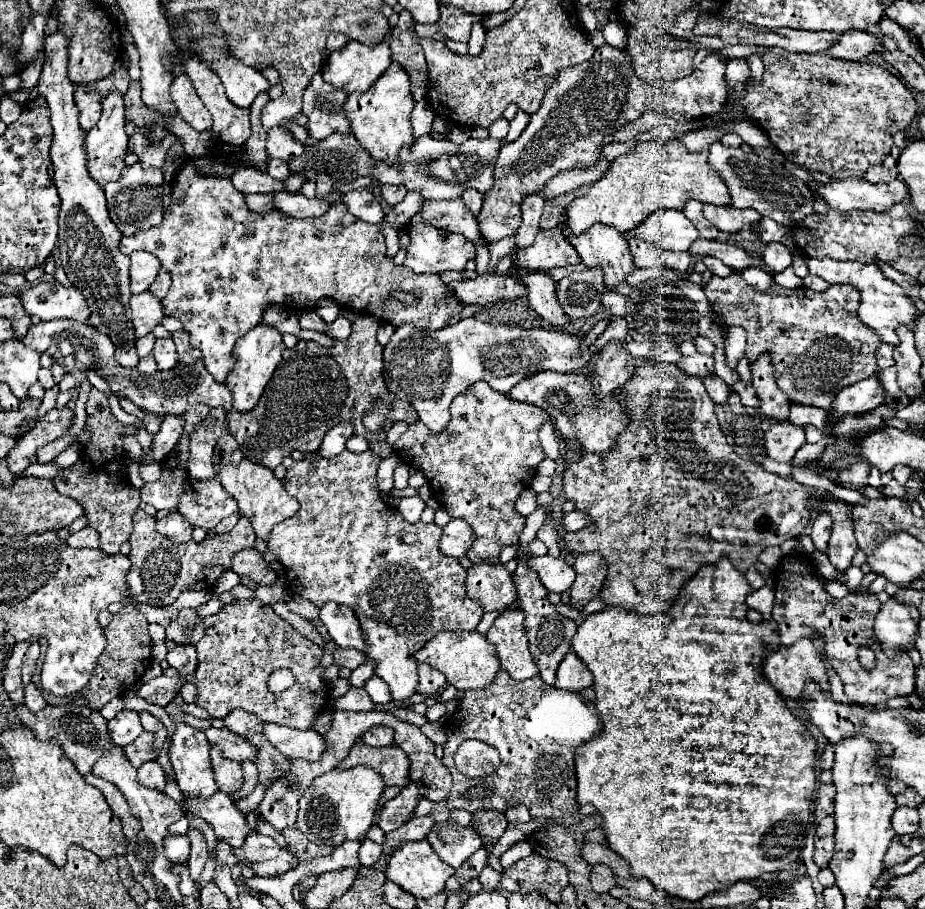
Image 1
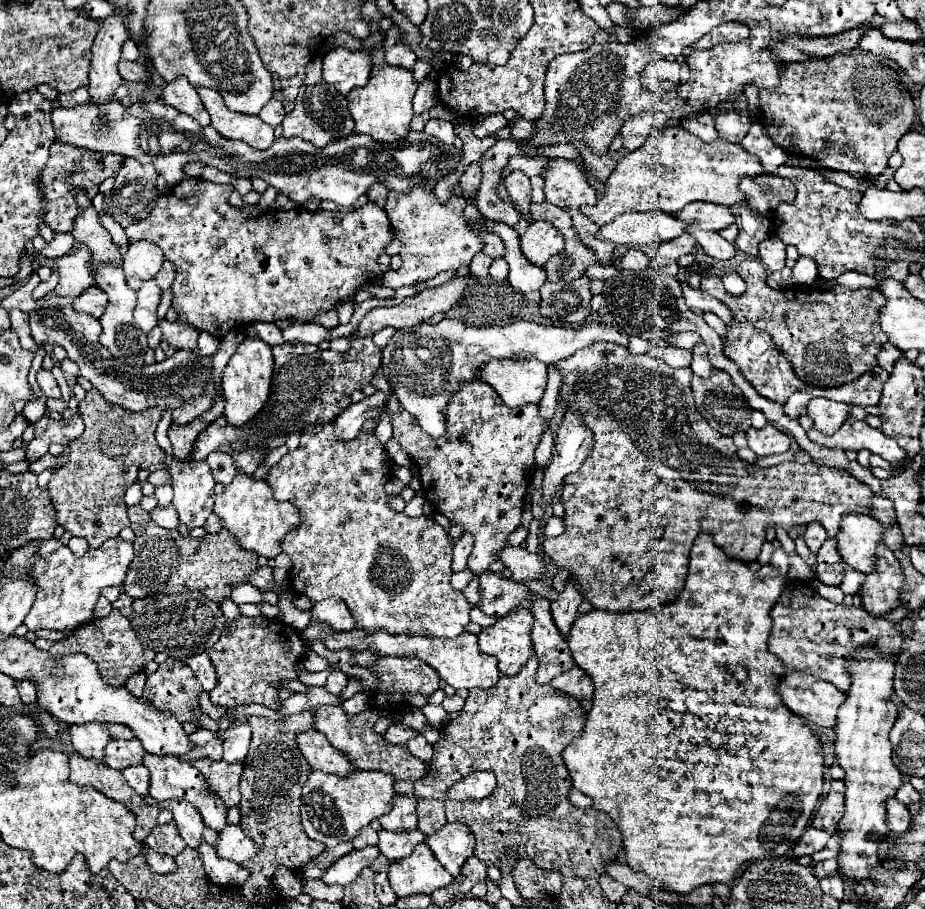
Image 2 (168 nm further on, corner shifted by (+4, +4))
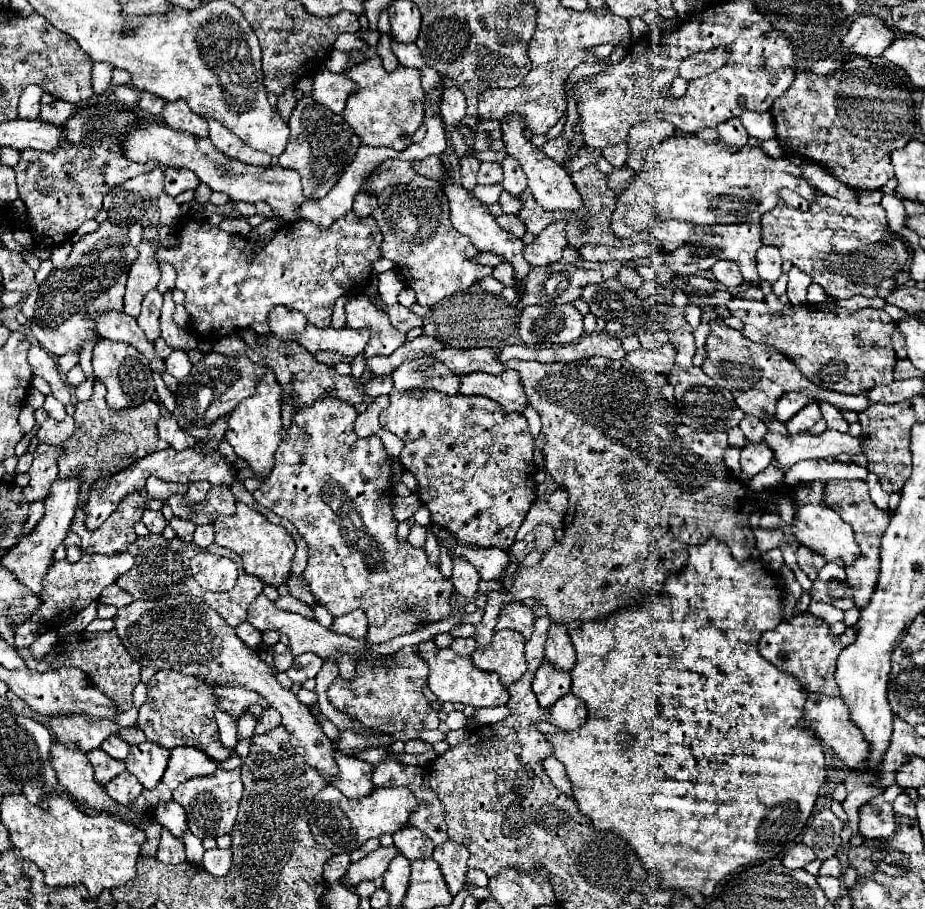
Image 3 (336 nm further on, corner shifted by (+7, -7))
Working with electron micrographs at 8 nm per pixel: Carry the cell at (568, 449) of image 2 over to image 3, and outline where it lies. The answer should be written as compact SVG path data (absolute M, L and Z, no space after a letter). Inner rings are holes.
M537 524L535 528L533 528L533 534L535 534L535 548L537 550L549 550L551 546L553 546L553 542L555 542L555 538L553 538L553 526L551 524Z

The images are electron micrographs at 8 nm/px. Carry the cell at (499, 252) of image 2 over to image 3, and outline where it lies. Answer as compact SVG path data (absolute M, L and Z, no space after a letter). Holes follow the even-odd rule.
M501 262L495 266L493 270L493 278L497 278L499 282L503 282L505 286L515 286L515 280L513 280L513 268L509 262Z

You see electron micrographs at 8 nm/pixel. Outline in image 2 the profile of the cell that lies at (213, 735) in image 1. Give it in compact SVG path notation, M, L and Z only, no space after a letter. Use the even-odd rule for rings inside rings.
M196 729L190 737L192 741L192 751L188 751L188 755L184 755L184 761L192 761L192 759L214 759L220 761L222 759L222 741L208 729Z

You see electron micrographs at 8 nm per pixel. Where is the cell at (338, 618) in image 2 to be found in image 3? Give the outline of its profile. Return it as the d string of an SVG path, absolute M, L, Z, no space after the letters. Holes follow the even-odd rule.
M355 610L351 614L339 616L333 620L331 630L337 634L349 634L353 638L365 638L367 634L367 618L361 610Z

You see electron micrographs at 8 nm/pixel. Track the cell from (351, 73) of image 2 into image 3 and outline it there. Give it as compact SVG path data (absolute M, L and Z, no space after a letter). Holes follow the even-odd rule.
M323 68L321 72L315 74L311 96L317 102L321 102L323 106L327 106L329 110L333 110L335 114L341 114L347 98L353 92L357 92L357 84L351 78L347 78L345 72L335 74L335 72Z

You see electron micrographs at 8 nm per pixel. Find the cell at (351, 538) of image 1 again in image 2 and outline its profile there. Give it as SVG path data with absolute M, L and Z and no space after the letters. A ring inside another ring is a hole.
M334 421L326 425L308 425L302 431L300 445L288 451L264 479L272 487L276 501L290 501L300 511L302 523L296 531L290 531L282 547L292 559L292 591L312 601L340 597L352 611L356 627L366 633L386 629L388 633L453 639L470 623L470 603L462 591L450 585L452 545L446 531L434 519L424 515L412 519L388 505L384 485L392 479L392 459L374 431L360 431L356 439L336 441Z

